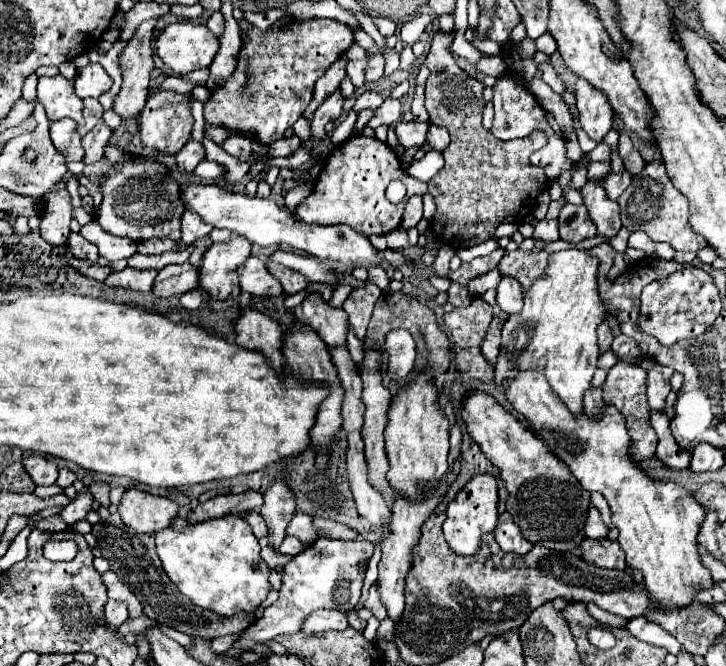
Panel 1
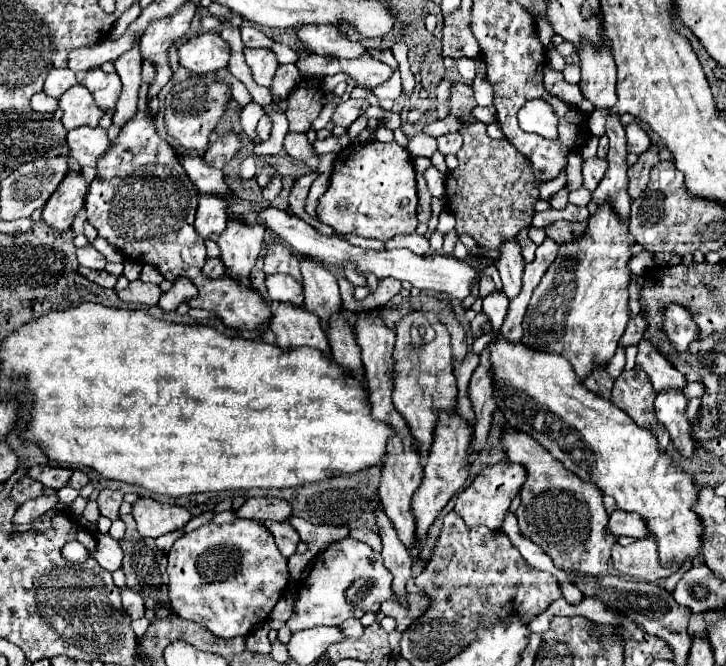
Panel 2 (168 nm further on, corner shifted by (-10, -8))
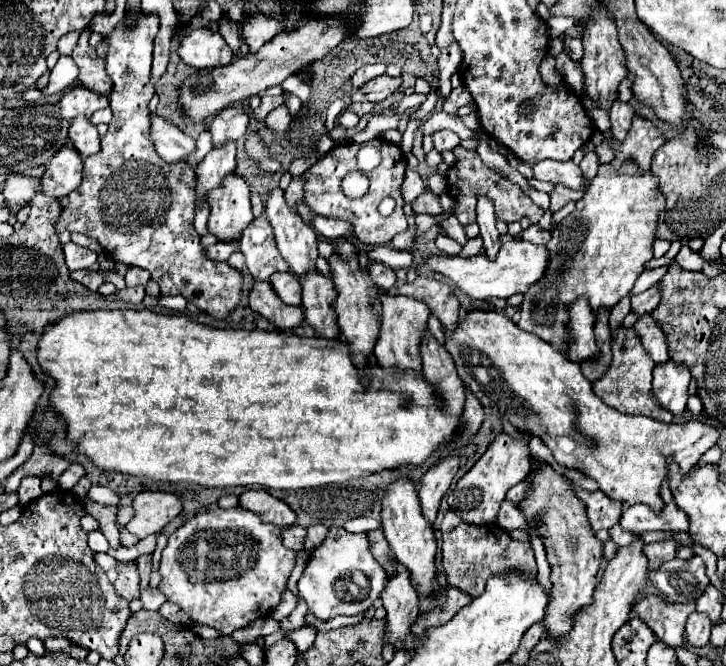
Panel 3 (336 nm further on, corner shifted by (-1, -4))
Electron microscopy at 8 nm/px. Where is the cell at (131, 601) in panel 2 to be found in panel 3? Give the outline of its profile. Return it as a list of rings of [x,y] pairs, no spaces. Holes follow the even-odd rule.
[[[134,560],[130,562],[118,562],[118,578],[114,582],[116,594],[128,602],[138,598],[138,570],[134,570]]]

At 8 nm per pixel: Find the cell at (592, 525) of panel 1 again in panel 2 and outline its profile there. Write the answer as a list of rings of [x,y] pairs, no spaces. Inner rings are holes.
[[[615,510],[609,516],[609,524],[607,524],[609,532],[619,538],[619,536],[633,536],[633,538],[647,538],[647,524],[643,522],[643,518],[639,518],[639,514],[627,514],[623,510]]]

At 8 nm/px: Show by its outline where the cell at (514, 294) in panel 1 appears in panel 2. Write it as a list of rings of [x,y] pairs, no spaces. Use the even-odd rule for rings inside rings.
[[[515,238],[503,242],[503,246],[499,248],[499,260],[497,260],[495,268],[501,274],[505,296],[509,300],[513,300],[521,290],[521,276],[523,276],[523,268],[525,268],[521,246]]]

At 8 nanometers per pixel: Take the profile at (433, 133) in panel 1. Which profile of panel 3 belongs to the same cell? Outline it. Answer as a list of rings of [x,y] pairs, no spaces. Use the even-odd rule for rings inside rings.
[[[440,130],[432,138],[434,138],[434,150],[438,150],[438,152],[452,150],[454,146],[460,144],[460,138],[454,132],[450,132],[450,130]]]

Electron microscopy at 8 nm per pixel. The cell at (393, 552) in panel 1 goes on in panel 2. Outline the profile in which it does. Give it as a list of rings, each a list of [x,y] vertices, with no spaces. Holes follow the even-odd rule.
[[[439,412],[439,420],[435,426],[435,434],[433,434],[433,444],[429,450],[429,458],[425,460],[425,474],[423,474],[423,482],[417,488],[415,496],[413,496],[413,514],[417,518],[417,540],[421,540],[429,526],[435,522],[439,510],[445,508],[445,504],[449,502],[449,498],[459,492],[469,476],[469,468],[465,466],[465,460],[469,456],[469,444],[471,444],[471,424],[467,420],[463,420],[457,412]]]

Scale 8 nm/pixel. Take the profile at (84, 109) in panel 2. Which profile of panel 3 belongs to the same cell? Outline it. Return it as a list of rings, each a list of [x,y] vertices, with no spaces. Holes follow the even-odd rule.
[[[76,86],[60,98],[58,106],[60,106],[62,118],[66,118],[66,120],[72,120],[80,114],[90,118],[96,110],[108,106],[108,98],[94,94],[92,90],[86,90],[84,86]]]

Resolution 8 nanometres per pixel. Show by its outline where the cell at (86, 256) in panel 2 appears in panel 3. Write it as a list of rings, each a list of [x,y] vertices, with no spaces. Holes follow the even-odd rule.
[[[68,242],[64,246],[64,254],[66,254],[66,266],[70,270],[80,270],[80,268],[90,268],[92,264],[98,262],[98,254],[94,254],[92,250],[78,246],[74,242]]]

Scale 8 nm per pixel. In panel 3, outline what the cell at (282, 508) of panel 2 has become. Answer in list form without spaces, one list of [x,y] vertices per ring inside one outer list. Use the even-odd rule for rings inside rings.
[[[246,490],[240,494],[240,508],[258,514],[264,522],[278,528],[288,528],[296,522],[296,514],[290,510],[290,506],[264,490]]]

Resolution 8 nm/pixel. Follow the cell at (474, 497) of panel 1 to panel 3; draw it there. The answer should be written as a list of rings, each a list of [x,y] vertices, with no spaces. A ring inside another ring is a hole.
[[[500,434],[488,450],[482,454],[482,458],[456,482],[456,488],[448,494],[450,508],[470,524],[494,524],[494,518],[498,514],[500,502],[504,500],[506,492],[522,482],[530,472],[530,450],[528,440],[512,440],[508,434]]]

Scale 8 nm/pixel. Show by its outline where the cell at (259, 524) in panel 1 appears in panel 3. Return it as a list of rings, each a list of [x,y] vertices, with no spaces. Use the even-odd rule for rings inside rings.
[[[298,524],[282,530],[282,544],[286,548],[292,548],[292,550],[302,550],[302,542],[304,542],[304,536],[306,536],[306,530]]]

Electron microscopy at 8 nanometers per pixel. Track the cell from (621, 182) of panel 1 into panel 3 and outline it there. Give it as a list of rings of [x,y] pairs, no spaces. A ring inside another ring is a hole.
[[[636,116],[632,122],[632,130],[626,138],[626,142],[622,142],[620,152],[616,154],[616,160],[634,160],[638,174],[646,174],[650,172],[650,160],[654,156],[654,152],[664,144],[664,136],[660,132],[660,128],[656,128],[652,122]]]

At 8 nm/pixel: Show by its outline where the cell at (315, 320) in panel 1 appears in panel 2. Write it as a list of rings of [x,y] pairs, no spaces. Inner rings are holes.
[[[301,260],[303,288],[305,288],[305,308],[327,320],[331,314],[341,310],[341,296],[337,278],[329,268],[319,266],[319,262]]]

